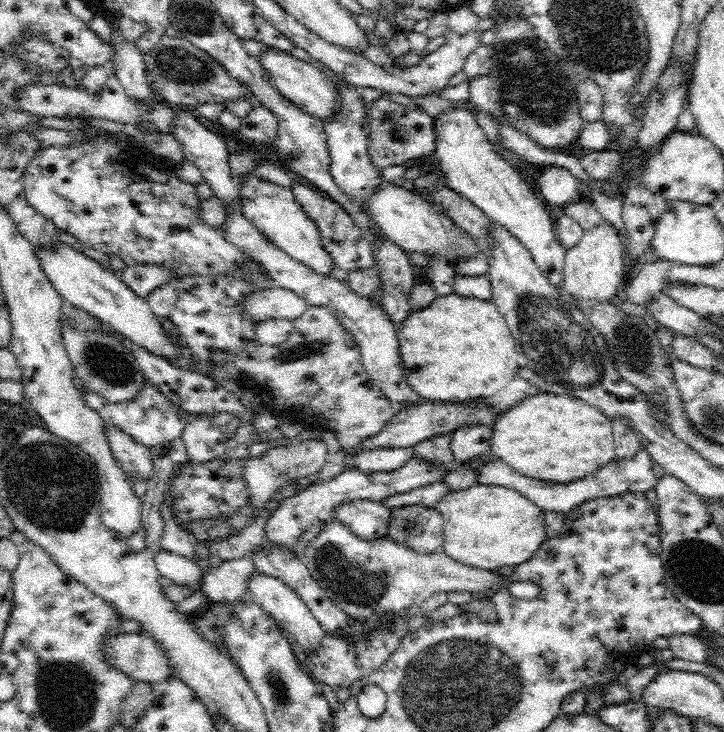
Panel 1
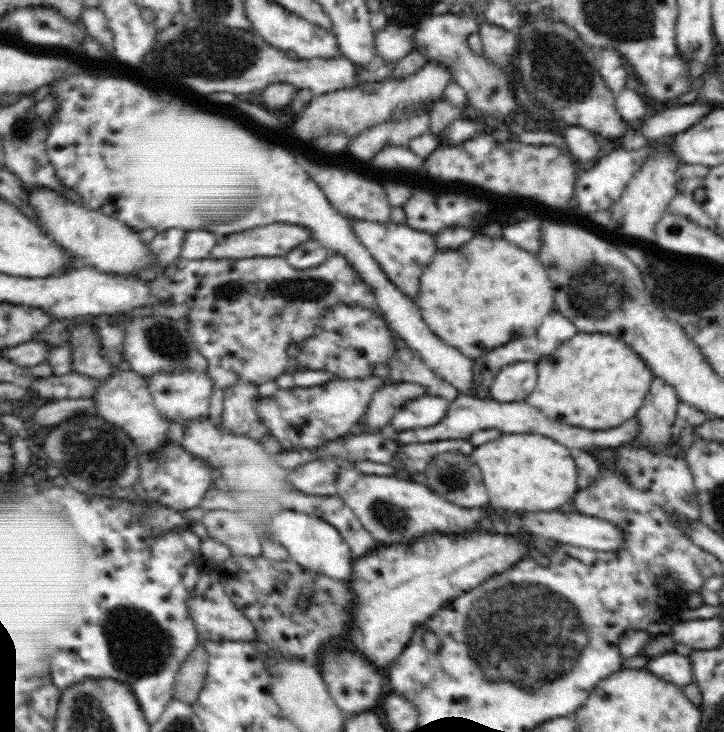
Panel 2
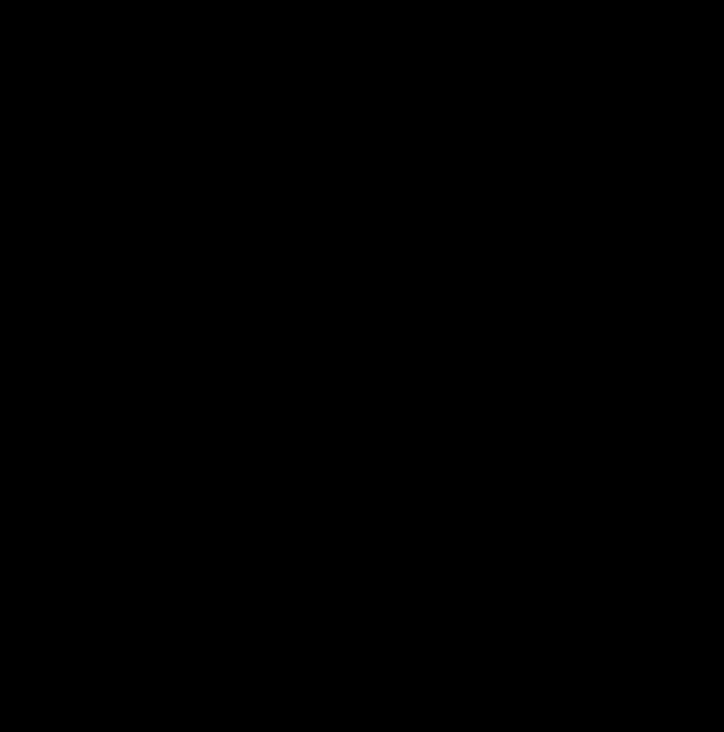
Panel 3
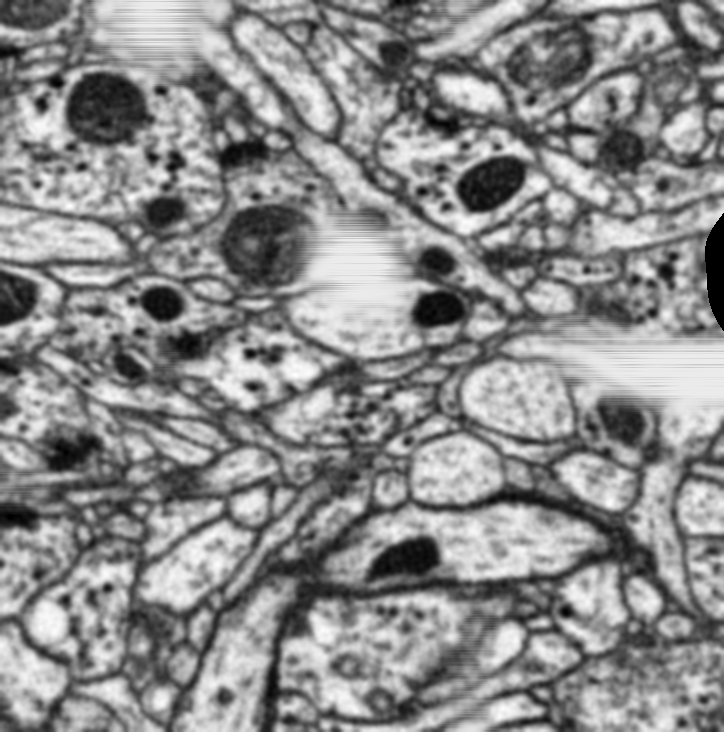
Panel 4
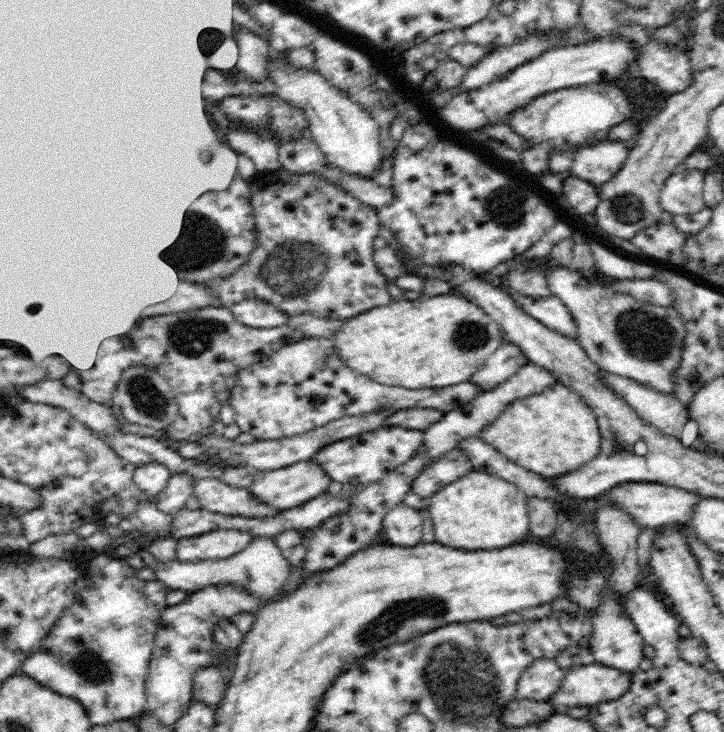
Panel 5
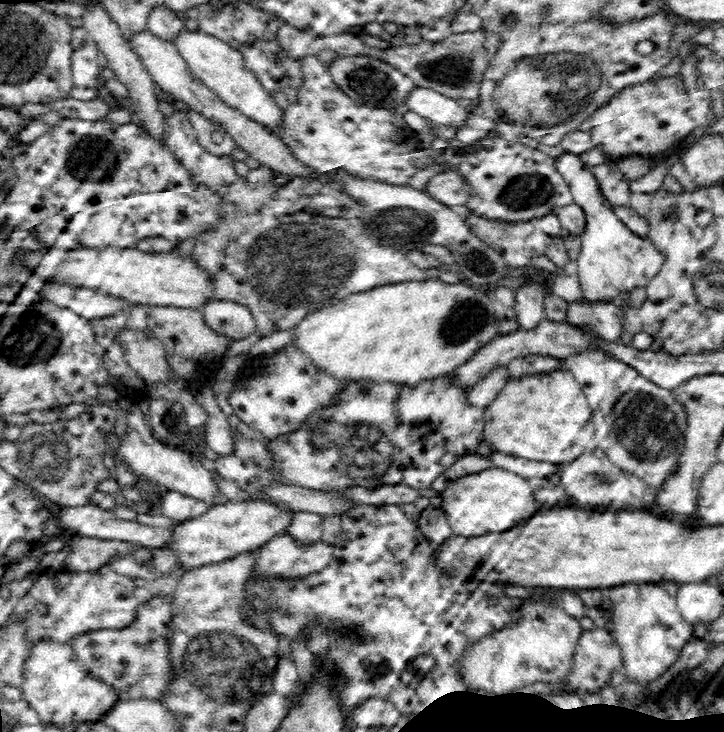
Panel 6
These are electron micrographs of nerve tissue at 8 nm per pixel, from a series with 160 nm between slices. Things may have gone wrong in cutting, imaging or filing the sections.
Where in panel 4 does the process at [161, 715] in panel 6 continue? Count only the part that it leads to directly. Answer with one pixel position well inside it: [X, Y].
[116, 693]

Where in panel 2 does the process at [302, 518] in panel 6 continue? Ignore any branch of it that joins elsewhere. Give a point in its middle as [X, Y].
[316, 546]

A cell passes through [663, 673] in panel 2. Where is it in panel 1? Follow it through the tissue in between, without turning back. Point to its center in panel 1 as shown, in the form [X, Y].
[631, 718]

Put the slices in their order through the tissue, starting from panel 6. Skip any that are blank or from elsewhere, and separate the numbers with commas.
6, 4, 5, 2, 1

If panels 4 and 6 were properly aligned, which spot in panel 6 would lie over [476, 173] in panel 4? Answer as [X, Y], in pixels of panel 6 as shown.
[504, 184]

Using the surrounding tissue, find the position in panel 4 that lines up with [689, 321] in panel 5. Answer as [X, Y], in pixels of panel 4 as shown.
[660, 297]

